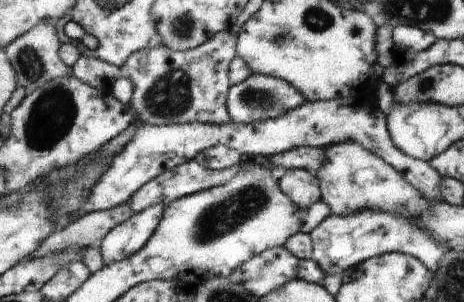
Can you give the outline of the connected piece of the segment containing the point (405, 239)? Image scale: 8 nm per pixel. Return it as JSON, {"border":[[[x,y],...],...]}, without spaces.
{"border":[[[370,209],[343,217],[330,214],[316,229],[309,232],[309,235],[313,240],[310,259],[314,259],[314,262],[321,266],[326,276],[343,274],[372,257],[386,253],[409,254],[422,261],[428,270],[435,273],[440,257],[448,250],[447,246],[430,238],[415,221],[403,215],[391,215]]]}

